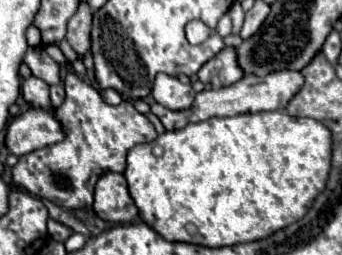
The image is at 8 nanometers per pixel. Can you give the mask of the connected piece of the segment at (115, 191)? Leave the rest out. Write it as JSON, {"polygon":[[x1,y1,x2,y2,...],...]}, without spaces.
{"polygon":[[104,173,94,191,94,211,110,223,132,223,138,209,128,195,128,185,122,173]]}

